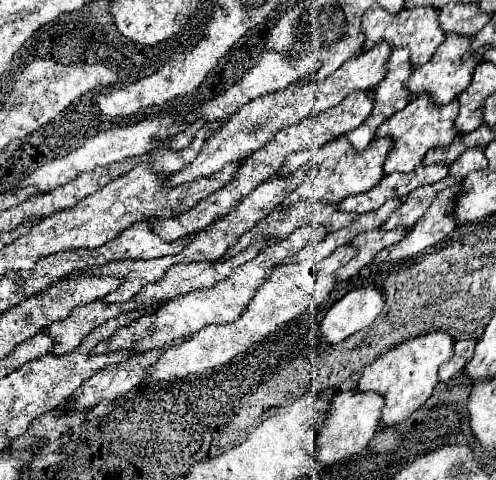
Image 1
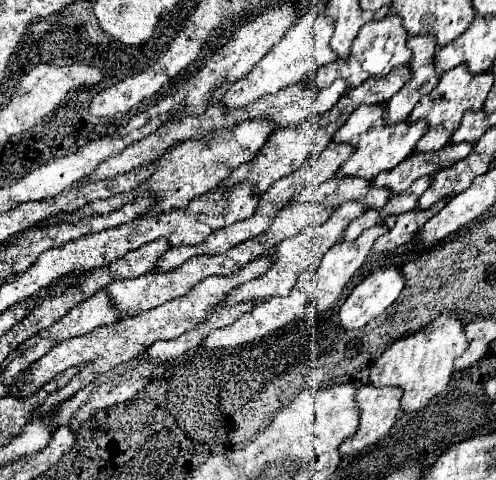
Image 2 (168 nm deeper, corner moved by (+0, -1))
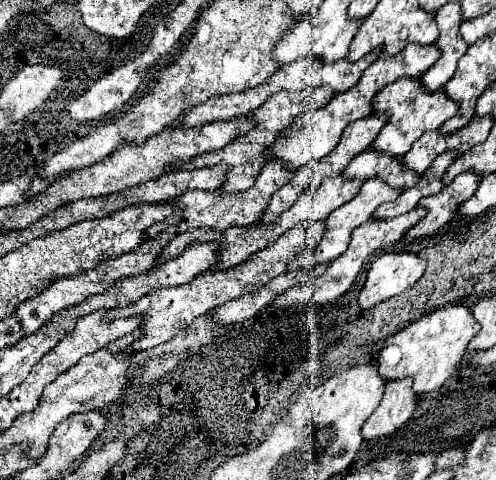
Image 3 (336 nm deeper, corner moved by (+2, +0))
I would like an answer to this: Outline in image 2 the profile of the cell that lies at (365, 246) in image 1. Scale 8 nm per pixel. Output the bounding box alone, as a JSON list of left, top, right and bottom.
[372,196,450,252]

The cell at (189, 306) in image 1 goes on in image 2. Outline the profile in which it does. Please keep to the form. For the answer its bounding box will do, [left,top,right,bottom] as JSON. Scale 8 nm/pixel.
[222,200,368,306]

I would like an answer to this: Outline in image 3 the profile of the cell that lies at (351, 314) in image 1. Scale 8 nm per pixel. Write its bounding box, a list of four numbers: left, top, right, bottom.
[358,253,426,311]

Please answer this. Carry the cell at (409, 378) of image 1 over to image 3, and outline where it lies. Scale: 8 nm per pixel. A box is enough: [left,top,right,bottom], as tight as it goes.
[376,305,480,395]

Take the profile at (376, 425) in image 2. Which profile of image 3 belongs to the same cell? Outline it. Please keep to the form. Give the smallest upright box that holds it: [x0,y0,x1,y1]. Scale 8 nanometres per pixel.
[362,379,416,441]

